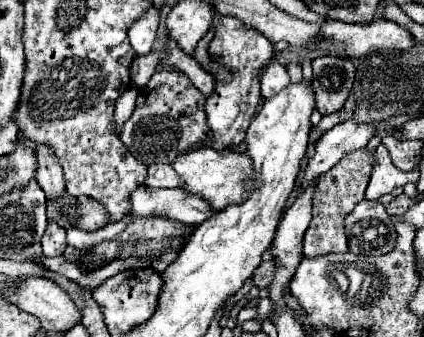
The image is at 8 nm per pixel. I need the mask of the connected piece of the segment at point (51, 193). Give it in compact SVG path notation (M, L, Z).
M19 134L19 138L27 144L27 146L33 146L37 148L37 154L39 154L39 168L37 168L37 176L35 180L39 182L39 186L43 188L45 196L47 198L61 198L65 194L65 178L61 174L61 166L57 162L57 158L53 158L53 152L47 148L47 146L37 146L35 142L29 142L27 138L23 138Z

